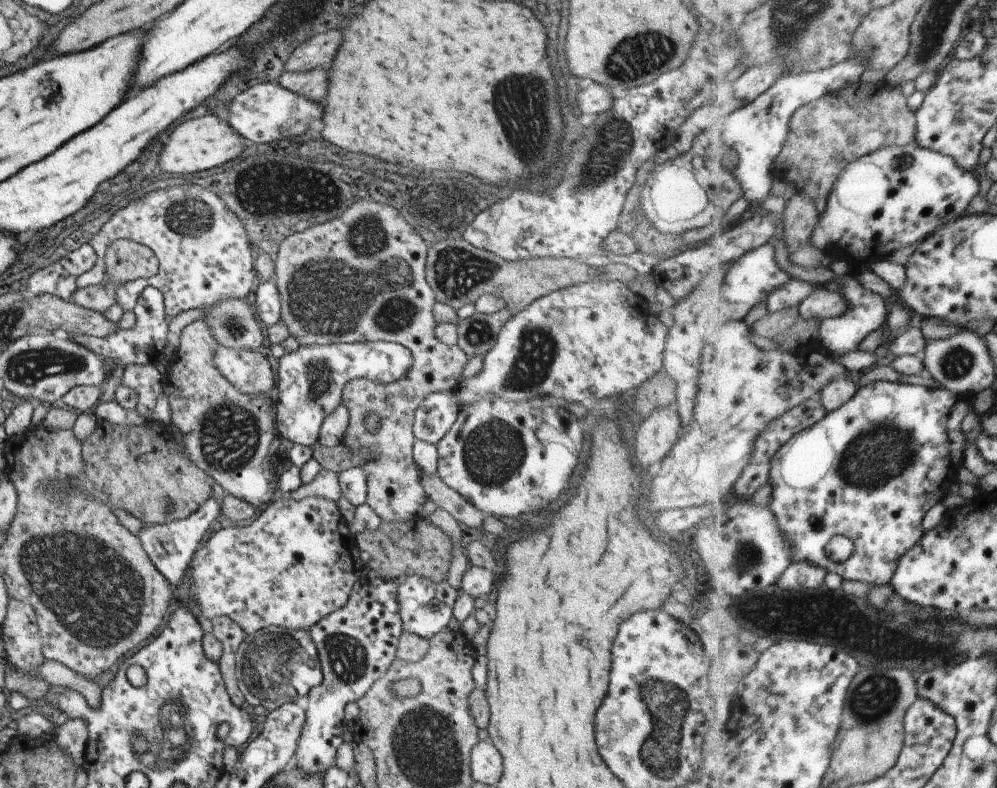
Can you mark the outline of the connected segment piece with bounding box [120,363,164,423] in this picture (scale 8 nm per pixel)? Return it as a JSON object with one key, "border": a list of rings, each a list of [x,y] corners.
{"border":[[[152,363],[126,365],[120,374],[122,384],[137,392],[139,401],[136,409],[149,423],[152,423],[153,406],[163,392],[164,376]]]}

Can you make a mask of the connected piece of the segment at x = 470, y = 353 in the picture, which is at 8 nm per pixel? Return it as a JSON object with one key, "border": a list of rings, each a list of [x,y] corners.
{"border":[[[507,307],[492,314],[476,311],[467,319],[457,321],[457,344],[468,357],[484,358],[494,348],[502,326],[512,318]]]}

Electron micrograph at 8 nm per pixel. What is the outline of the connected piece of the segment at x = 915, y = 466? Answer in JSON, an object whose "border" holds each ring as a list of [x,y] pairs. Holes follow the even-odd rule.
{"border":[[[872,381],[865,387],[860,388],[856,396],[848,404],[837,411],[829,412],[824,420],[817,422],[814,426],[795,434],[788,444],[785,444],[775,455],[770,463],[771,474],[768,477],[770,486],[774,490],[773,501],[770,508],[775,512],[782,532],[786,532],[786,538],[793,541],[794,563],[808,561],[819,567],[835,572],[846,580],[861,580],[876,585],[885,585],[893,582],[897,575],[902,557],[907,553],[904,548],[912,546],[914,540],[918,544],[926,533],[924,521],[928,512],[939,502],[944,502],[952,486],[958,483],[958,470],[964,466],[964,454],[966,454],[966,434],[962,430],[962,422],[970,414],[973,408],[973,400],[976,394],[966,396],[952,392],[950,389],[932,389],[926,386],[903,384],[900,382]],[[844,535],[851,538],[857,546],[857,551],[848,562],[835,563],[826,552],[829,540],[834,536]]]}

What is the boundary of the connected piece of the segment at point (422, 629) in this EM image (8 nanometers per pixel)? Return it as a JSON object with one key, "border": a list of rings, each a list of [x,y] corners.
{"border":[[[410,575],[409,577],[399,578],[398,582],[397,601],[404,631],[417,634],[429,640],[437,632],[448,626],[448,622],[453,616],[455,600],[460,593],[448,580],[437,583],[422,575]]]}

